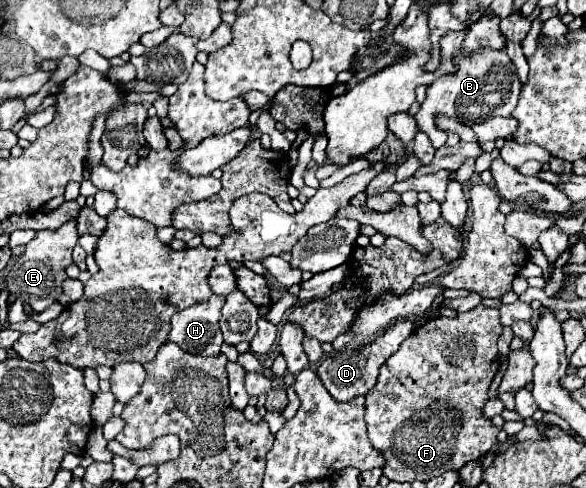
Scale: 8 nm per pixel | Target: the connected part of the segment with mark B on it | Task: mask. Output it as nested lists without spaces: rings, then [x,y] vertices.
[[[479,49],[477,53],[459,51],[455,61],[457,61],[457,67],[453,73],[435,79],[427,87],[427,97],[415,115],[419,129],[429,135],[431,145],[435,149],[443,147],[445,139],[447,139],[447,135],[435,127],[437,113],[453,117],[459,123],[465,123],[469,127],[475,125],[477,121],[485,121],[495,115],[509,117],[517,105],[517,97],[519,97],[519,89],[521,89],[517,69],[511,63],[511,59],[507,57],[505,49]]]

